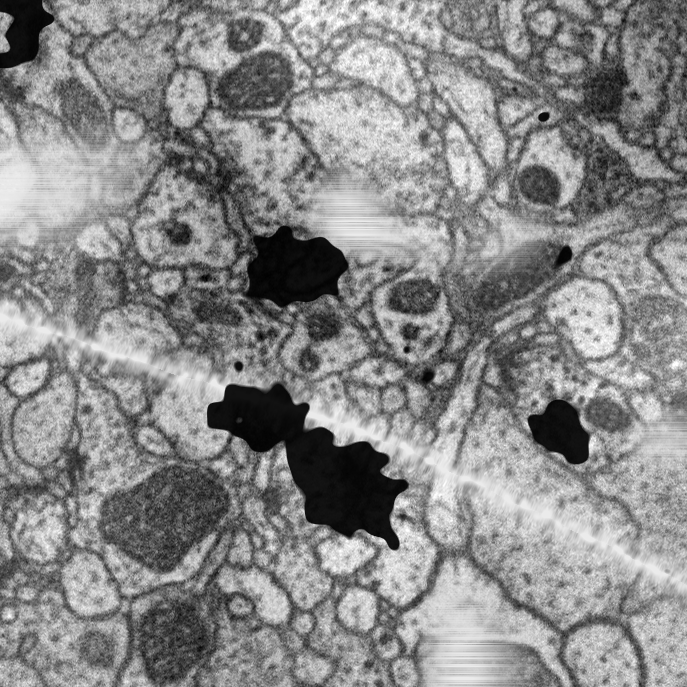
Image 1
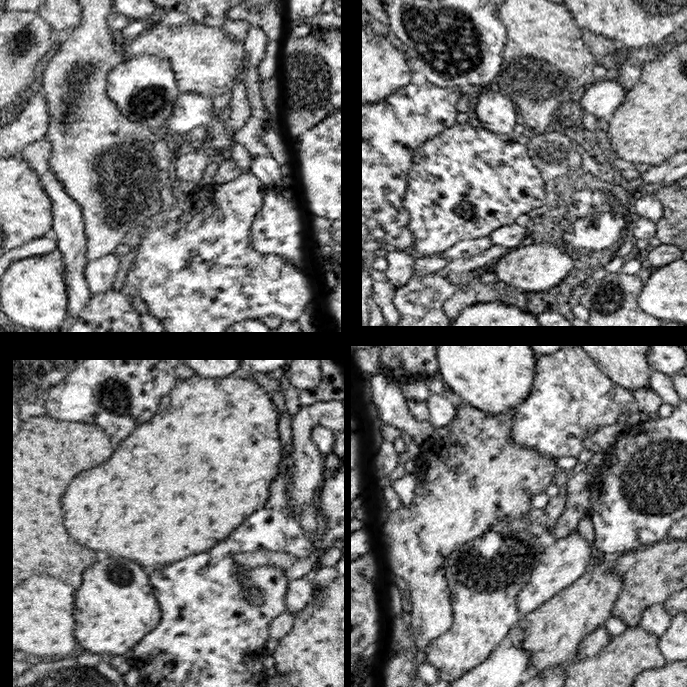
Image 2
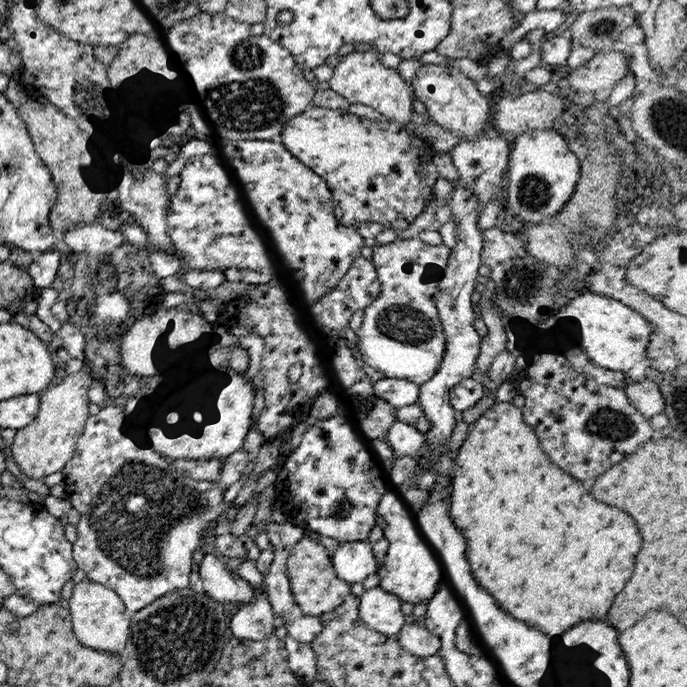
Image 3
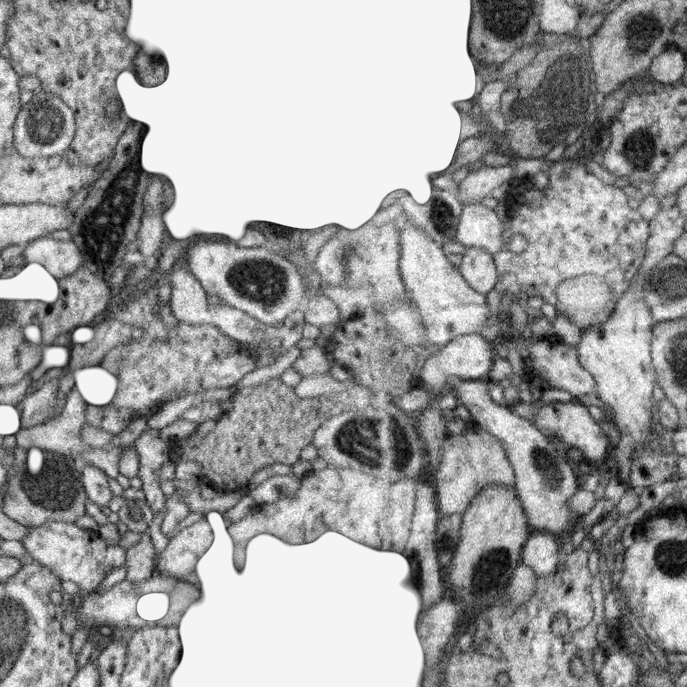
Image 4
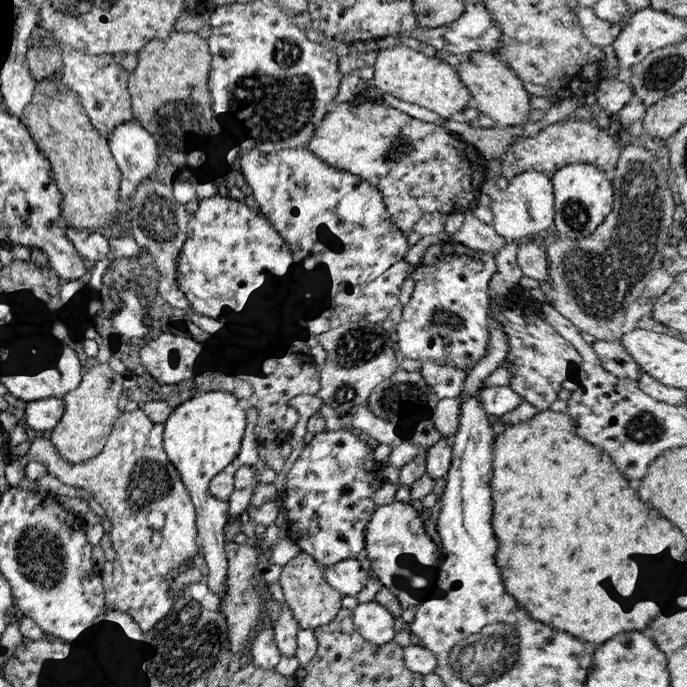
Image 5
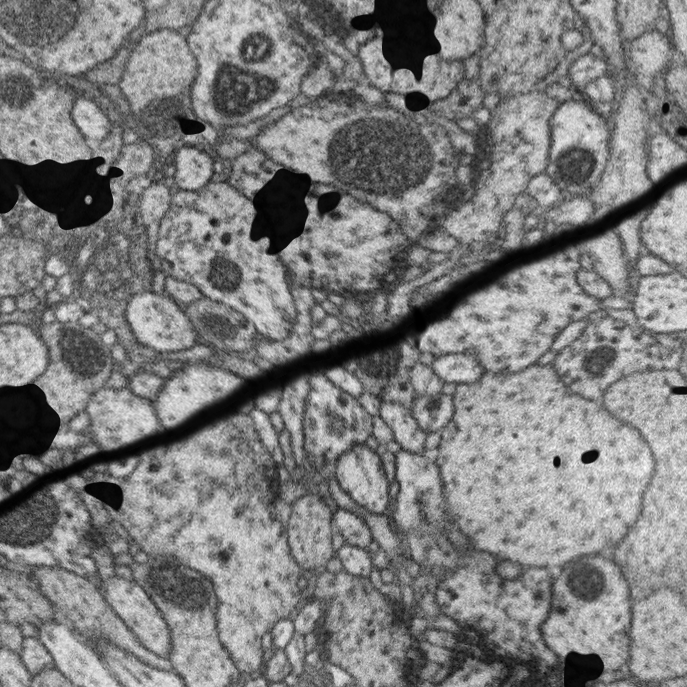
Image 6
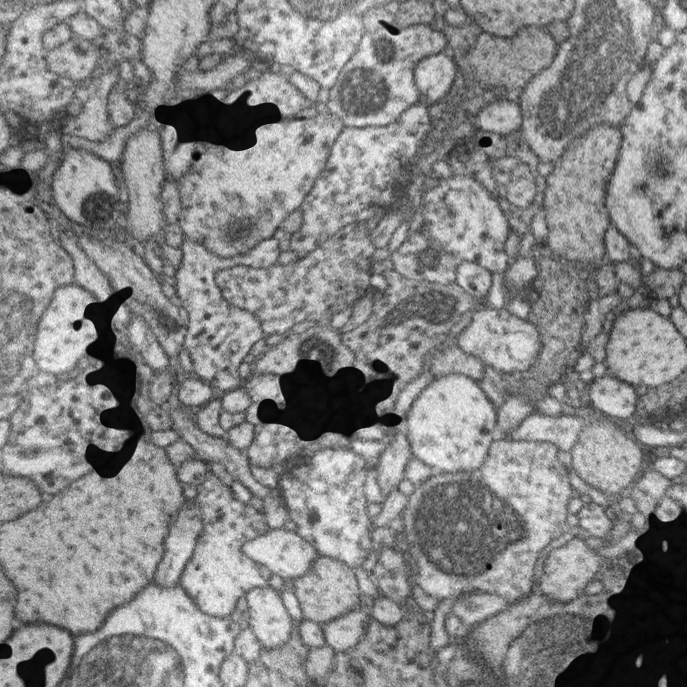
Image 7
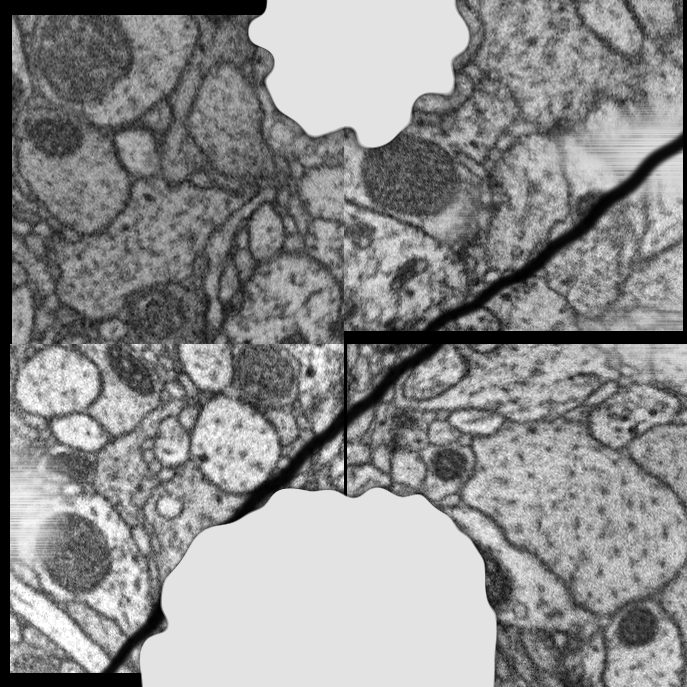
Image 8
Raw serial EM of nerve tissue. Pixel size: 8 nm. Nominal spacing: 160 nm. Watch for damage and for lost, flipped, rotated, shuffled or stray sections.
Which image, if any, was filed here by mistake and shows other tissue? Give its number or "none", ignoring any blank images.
4

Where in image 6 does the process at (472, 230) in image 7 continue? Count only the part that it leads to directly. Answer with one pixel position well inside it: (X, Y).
(220, 242)

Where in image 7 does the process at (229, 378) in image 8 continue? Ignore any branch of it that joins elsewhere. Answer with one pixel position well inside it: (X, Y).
(501, 340)

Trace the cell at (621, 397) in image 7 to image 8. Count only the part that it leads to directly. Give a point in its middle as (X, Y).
(82, 432)

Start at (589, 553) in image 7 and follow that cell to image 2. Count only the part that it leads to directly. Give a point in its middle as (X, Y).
(563, 563)

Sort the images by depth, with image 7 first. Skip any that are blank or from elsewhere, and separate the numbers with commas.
7, 1, 3, 5, 2, 6, 8

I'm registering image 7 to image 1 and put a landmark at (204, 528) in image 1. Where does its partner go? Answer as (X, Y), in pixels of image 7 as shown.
(432, 539)

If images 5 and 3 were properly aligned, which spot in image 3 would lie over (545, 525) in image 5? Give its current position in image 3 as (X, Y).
(508, 514)

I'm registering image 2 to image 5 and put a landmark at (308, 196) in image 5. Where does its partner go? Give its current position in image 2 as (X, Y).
(401, 116)

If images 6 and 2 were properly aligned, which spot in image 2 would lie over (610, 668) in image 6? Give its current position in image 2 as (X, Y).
(93, 641)

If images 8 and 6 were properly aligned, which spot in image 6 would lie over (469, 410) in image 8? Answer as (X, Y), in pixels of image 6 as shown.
(456, 353)

